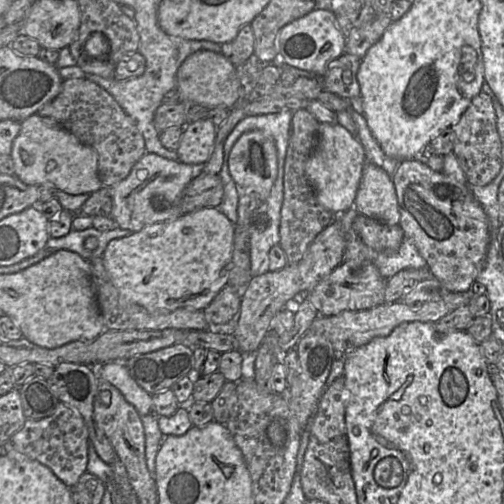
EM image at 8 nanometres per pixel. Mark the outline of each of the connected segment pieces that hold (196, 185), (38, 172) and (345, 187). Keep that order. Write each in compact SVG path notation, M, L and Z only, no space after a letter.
M197 170L194 177L182 193L181 208L183 214L203 207L219 208L224 188L219 174L208 174Z
M37 113L21 122L21 130L13 141L11 157L14 175L28 185L51 183L70 195L91 194L103 186L98 173L96 150L82 143L56 120Z
M320 123L315 148L305 164L306 178L313 188L318 202L336 216L354 208L365 162L365 150L356 136L337 123Z

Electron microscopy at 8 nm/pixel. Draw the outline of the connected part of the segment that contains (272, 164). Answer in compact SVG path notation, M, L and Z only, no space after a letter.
M259 130L243 133L229 153L228 168L241 191L255 193L260 202L266 200L278 173L274 140Z

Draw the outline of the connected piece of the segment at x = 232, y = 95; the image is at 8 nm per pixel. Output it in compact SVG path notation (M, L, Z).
M198 50L183 61L176 76L180 100L188 105L199 104L208 108L226 107L230 109L241 100L236 67L222 53Z

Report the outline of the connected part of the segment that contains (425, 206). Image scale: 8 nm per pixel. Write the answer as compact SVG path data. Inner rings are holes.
M418 160L400 161L392 176L404 238L414 243L431 274L451 293L468 292L482 271L490 242L489 221L481 204L466 183L457 182Z

